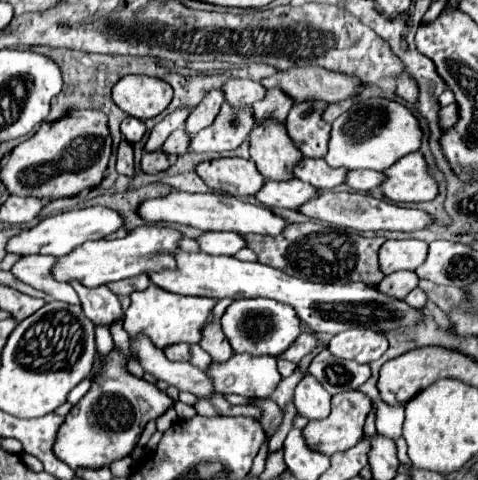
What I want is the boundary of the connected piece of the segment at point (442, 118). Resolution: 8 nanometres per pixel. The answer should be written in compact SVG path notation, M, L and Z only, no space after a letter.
M456 103L441 108L439 111L439 126L445 130L452 127L458 120L458 108Z

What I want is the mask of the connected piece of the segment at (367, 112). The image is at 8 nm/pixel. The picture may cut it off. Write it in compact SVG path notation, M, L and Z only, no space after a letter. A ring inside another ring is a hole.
M367 98L353 104L349 112L333 122L329 152L325 154L325 160L329 166L345 166L349 170L367 168L383 172L405 154L419 150L421 140L421 124L407 106L387 98Z

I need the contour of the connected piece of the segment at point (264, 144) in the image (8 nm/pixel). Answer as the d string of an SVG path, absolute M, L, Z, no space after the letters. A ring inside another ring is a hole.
M265 120L251 132L251 160L265 180L291 180L293 164L301 160L301 152L295 148L283 124Z

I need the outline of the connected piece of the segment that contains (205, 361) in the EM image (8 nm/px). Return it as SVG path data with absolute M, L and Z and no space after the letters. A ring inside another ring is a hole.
M193 344L191 346L191 360L189 360L193 366L201 366L201 370L209 370L209 364L211 364L211 356L199 348L199 344Z

